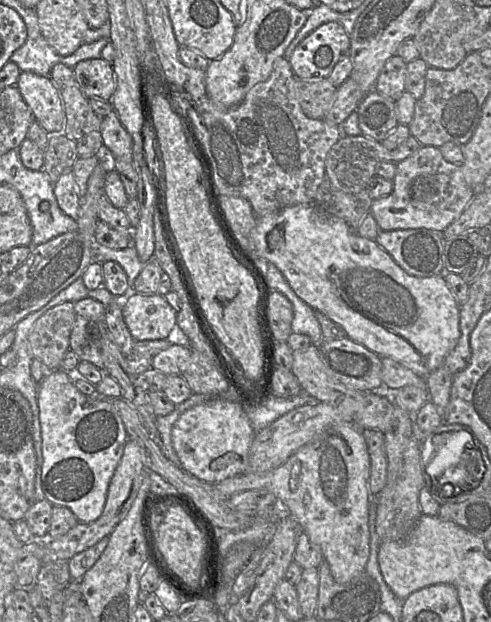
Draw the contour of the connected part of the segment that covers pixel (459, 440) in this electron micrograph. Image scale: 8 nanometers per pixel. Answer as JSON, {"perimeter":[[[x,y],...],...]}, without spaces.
{"perimeter":[[[466,430],[449,431],[433,434],[433,452],[430,460],[423,465],[425,486],[433,479],[438,481],[445,470],[458,467],[466,448],[474,449],[474,436]]]}

